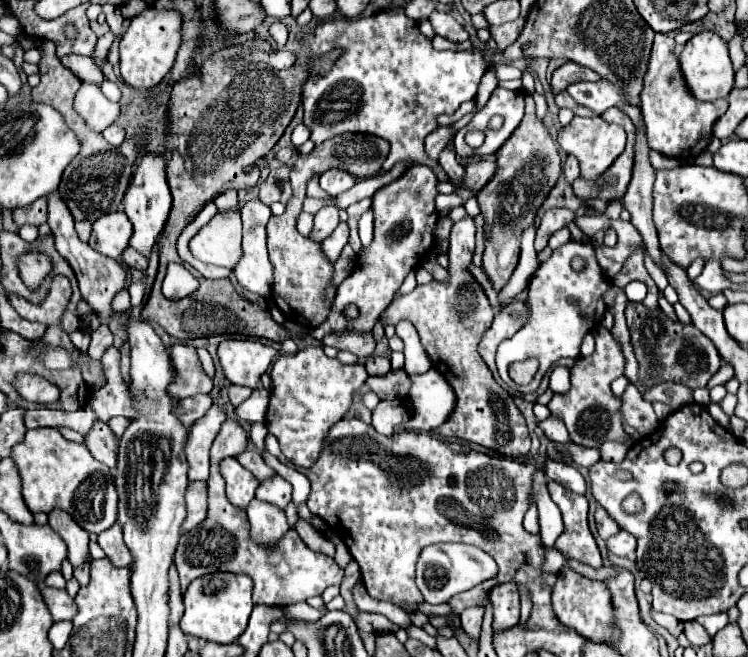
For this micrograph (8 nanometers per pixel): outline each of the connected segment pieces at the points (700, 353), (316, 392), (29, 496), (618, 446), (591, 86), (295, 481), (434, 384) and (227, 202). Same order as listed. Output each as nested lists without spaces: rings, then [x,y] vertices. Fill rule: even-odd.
[[[627,302],[625,318],[639,362],[639,378],[649,388],[661,382],[679,382],[693,390],[705,388],[709,378],[719,370],[721,356],[715,344],[703,332],[697,332],[697,328],[673,322],[661,310],[647,310],[637,302]]]
[[[307,346],[297,354],[285,354],[271,366],[271,400],[267,408],[267,430],[279,440],[281,452],[299,468],[311,468],[321,456],[329,428],[351,408],[353,394],[369,378],[363,364],[345,366],[337,358],[327,358],[321,346]]]
[[[37,428],[37,430],[29,430],[25,434],[25,438],[13,448],[11,456],[19,466],[21,480],[23,480],[23,498],[31,512],[49,514],[53,508],[61,508],[61,510],[69,512],[81,528],[85,528],[87,532],[95,532],[95,534],[101,534],[103,530],[107,530],[109,526],[115,524],[117,492],[115,492],[111,470],[105,464],[97,462],[89,454],[85,444],[75,444],[75,442],[65,440],[57,428]]]
[[[611,440],[611,442],[605,442],[599,450],[601,450],[601,460],[619,464],[625,458],[625,454],[627,454],[629,444],[621,444],[621,442],[613,442]]]
[[[607,80],[579,82],[579,84],[569,86],[567,92],[577,100],[577,104],[581,104],[597,114],[603,114],[607,108],[615,106],[617,102],[627,104],[627,98],[621,94],[621,90]]]
[[[263,452],[263,460],[265,460],[265,464],[269,464],[269,466],[275,470],[275,474],[283,476],[283,478],[293,486],[293,502],[295,502],[297,506],[307,500],[307,496],[309,496],[309,480],[307,480],[299,470],[281,464],[281,462],[279,462],[275,456],[271,456],[269,452]]]
[[[435,368],[427,370],[425,374],[411,376],[411,382],[409,402],[413,412],[403,426],[405,430],[433,432],[449,418],[449,412],[453,412],[453,390]]]
[[[229,190],[229,192],[223,192],[215,198],[215,204],[221,212],[225,210],[235,210],[237,208],[237,192],[235,190]]]

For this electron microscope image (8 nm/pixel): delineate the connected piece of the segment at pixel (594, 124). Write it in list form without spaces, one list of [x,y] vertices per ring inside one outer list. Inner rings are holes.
[[[575,116],[569,126],[561,128],[561,132],[557,136],[557,142],[567,154],[577,156],[577,160],[581,164],[581,176],[585,180],[595,180],[623,152],[623,148],[625,148],[625,130],[621,126],[617,126],[617,124],[605,122],[601,116],[595,116],[595,118]]]

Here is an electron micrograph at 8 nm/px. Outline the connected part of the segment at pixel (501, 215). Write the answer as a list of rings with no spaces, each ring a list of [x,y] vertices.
[[[531,96],[525,98],[527,106],[525,106],[525,116],[521,120],[521,124],[517,126],[517,132],[513,132],[513,136],[509,138],[509,144],[505,144],[505,148],[501,148],[501,152],[497,152],[497,172],[495,176],[475,194],[481,214],[483,218],[487,218],[485,224],[485,250],[483,250],[483,270],[487,274],[487,278],[493,282],[493,288],[499,292],[511,278],[517,262],[519,262],[519,244],[521,244],[521,234],[523,230],[531,228],[535,224],[535,214],[541,208],[541,204],[545,202],[547,194],[551,192],[551,188],[557,184],[557,178],[561,174],[561,158],[559,158],[559,150],[551,138],[551,134],[547,132],[547,128],[543,126],[543,122],[537,118],[535,114],[535,102]]]

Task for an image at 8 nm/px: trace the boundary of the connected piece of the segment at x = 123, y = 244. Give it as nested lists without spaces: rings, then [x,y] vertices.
[[[113,212],[113,214],[101,216],[93,224],[89,244],[97,252],[119,260],[123,250],[129,246],[131,234],[133,234],[133,226],[129,224],[129,218],[125,216],[125,212]]]

